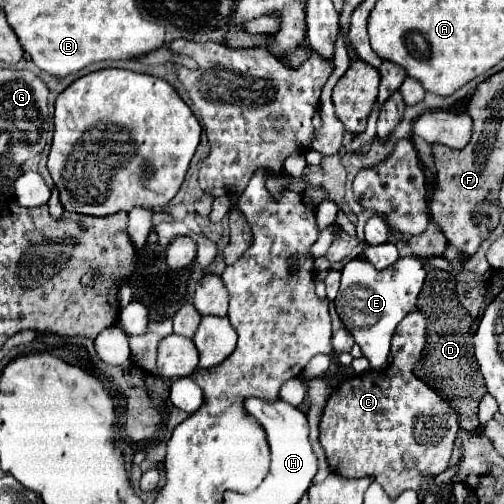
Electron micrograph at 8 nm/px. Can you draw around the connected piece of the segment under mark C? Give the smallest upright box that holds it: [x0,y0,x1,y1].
[320,312,460,496]

